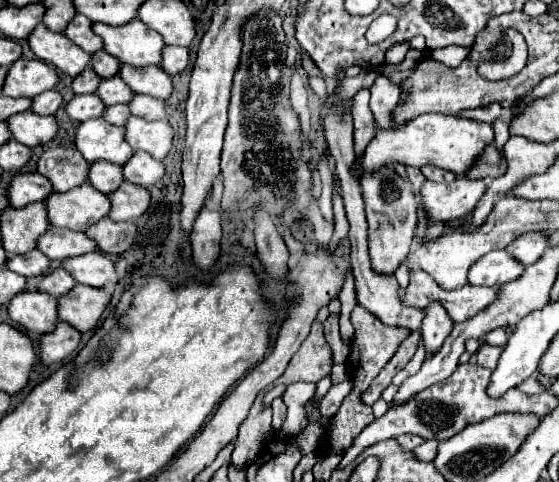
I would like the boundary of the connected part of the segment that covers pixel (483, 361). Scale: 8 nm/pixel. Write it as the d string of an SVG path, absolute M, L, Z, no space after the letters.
M481 342L479 350L477 350L477 364L493 370L499 356L501 356L501 352L503 352L503 346L489 346L489 344Z

